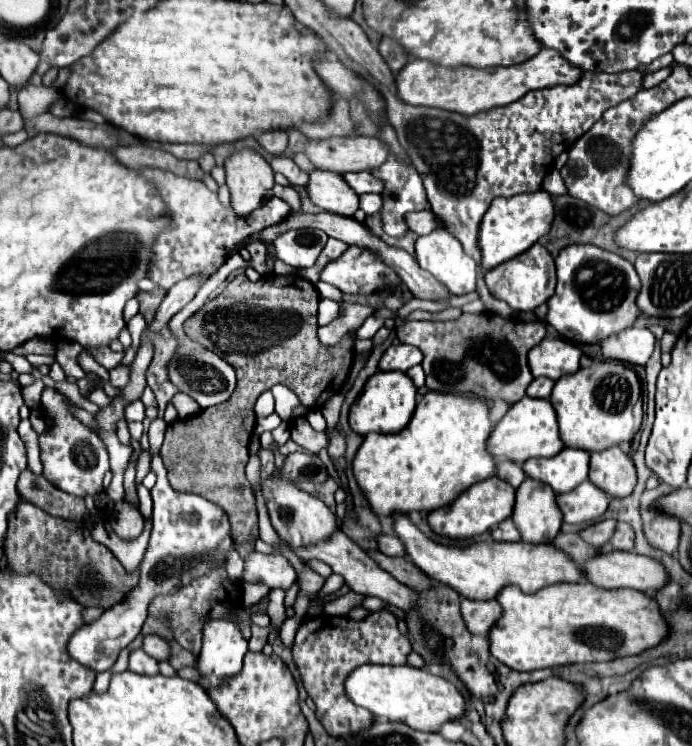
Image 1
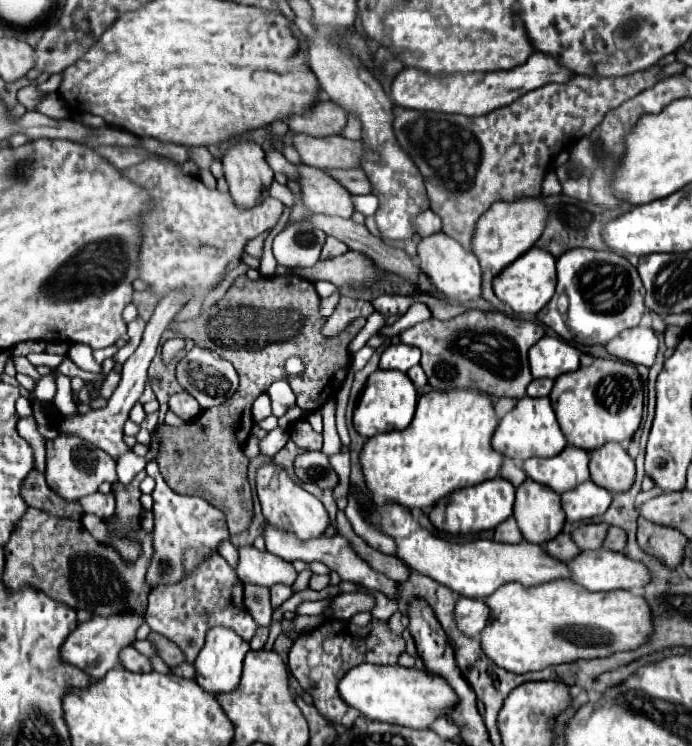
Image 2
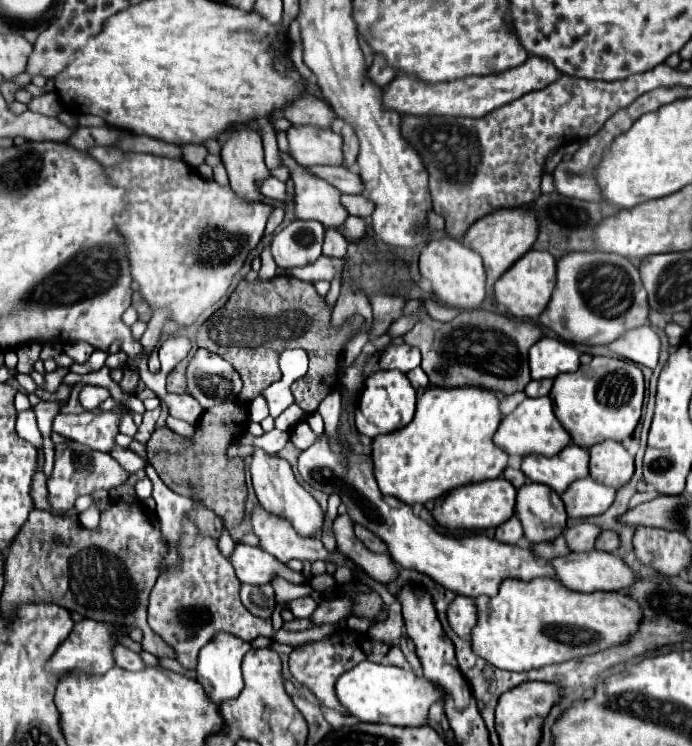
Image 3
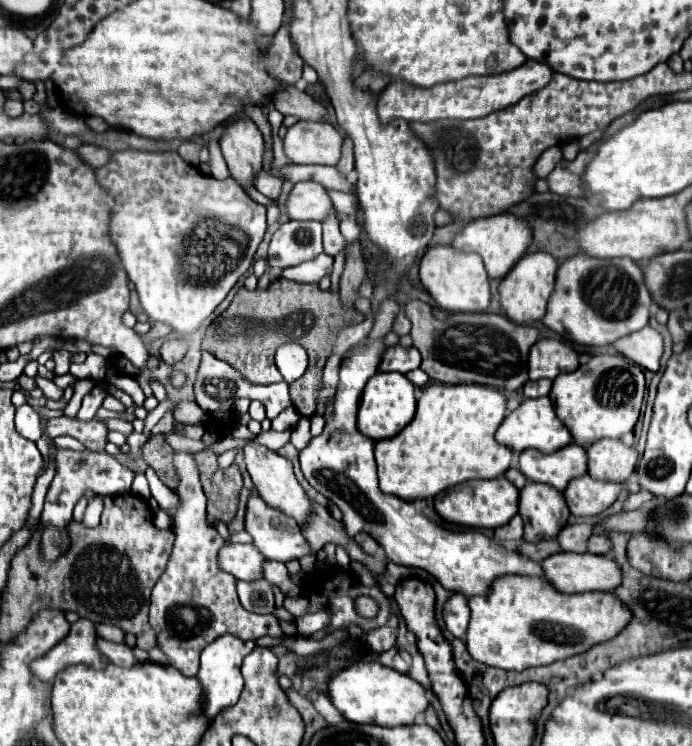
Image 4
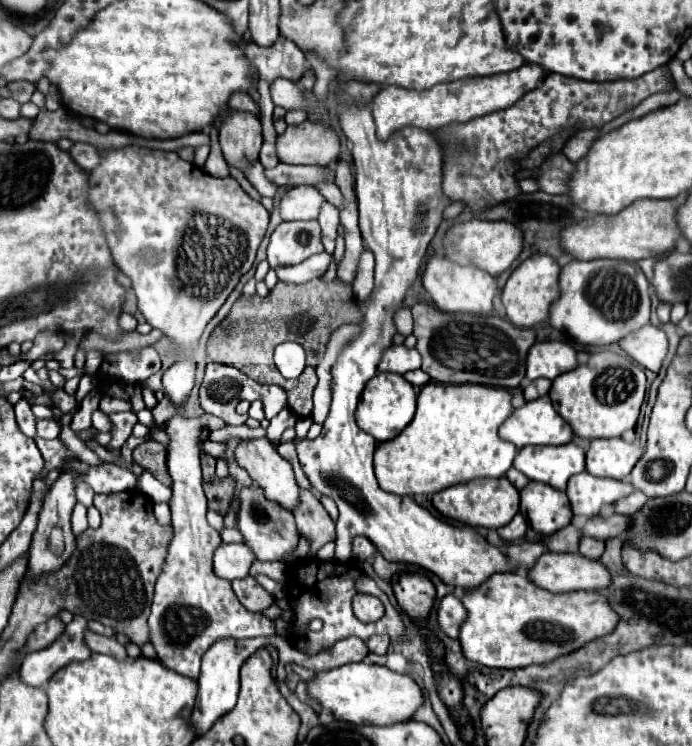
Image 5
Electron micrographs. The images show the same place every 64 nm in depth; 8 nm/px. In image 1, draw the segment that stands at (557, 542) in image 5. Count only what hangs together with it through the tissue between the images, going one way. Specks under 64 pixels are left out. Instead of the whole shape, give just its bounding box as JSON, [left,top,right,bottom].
[580,520,616,546]

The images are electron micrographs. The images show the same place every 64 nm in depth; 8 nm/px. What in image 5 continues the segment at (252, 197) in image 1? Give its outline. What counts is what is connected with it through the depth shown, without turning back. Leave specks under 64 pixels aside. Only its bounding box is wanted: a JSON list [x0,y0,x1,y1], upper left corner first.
[220,110,262,170]

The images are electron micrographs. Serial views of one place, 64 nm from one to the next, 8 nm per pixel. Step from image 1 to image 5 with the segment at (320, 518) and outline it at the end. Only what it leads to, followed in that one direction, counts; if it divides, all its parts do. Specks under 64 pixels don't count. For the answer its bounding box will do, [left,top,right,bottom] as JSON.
[236,438,300,512]

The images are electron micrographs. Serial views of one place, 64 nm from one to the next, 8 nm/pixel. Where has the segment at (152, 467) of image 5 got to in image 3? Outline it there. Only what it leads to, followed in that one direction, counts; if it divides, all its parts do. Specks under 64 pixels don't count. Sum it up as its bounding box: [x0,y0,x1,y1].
[148,404,246,530]

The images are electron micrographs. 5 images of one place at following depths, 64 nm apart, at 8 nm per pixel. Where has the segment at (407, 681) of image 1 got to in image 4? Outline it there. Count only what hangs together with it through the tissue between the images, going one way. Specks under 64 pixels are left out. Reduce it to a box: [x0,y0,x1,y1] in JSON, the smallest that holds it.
[328,662,430,724]

